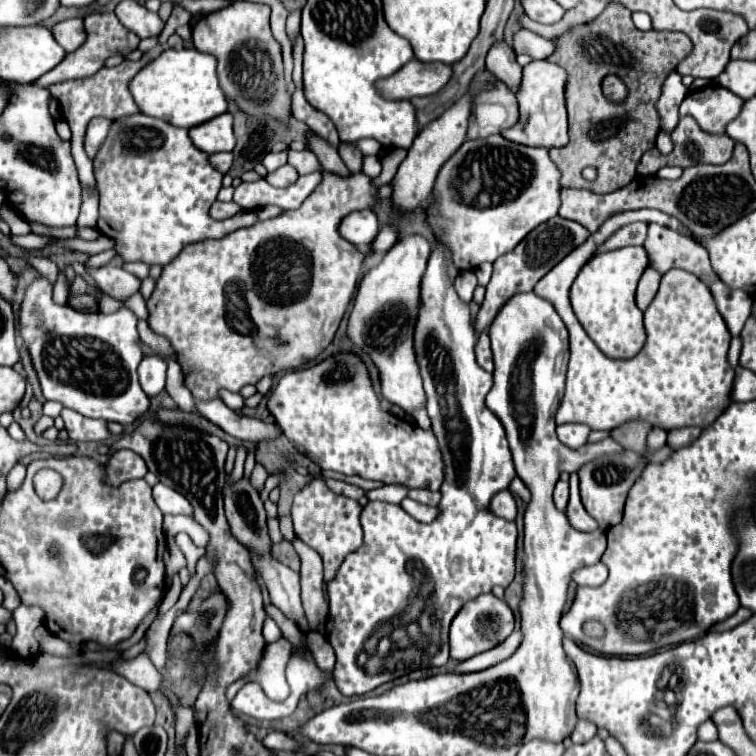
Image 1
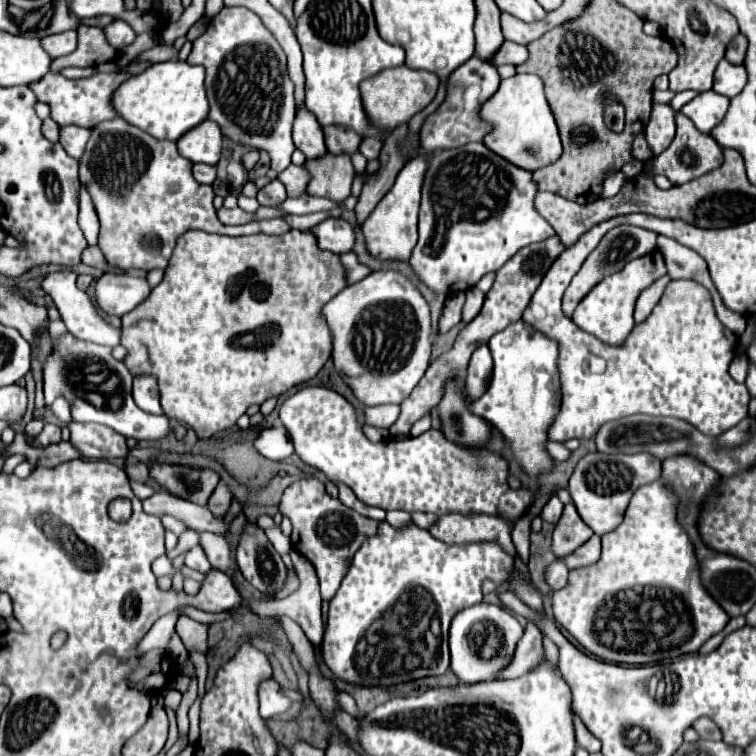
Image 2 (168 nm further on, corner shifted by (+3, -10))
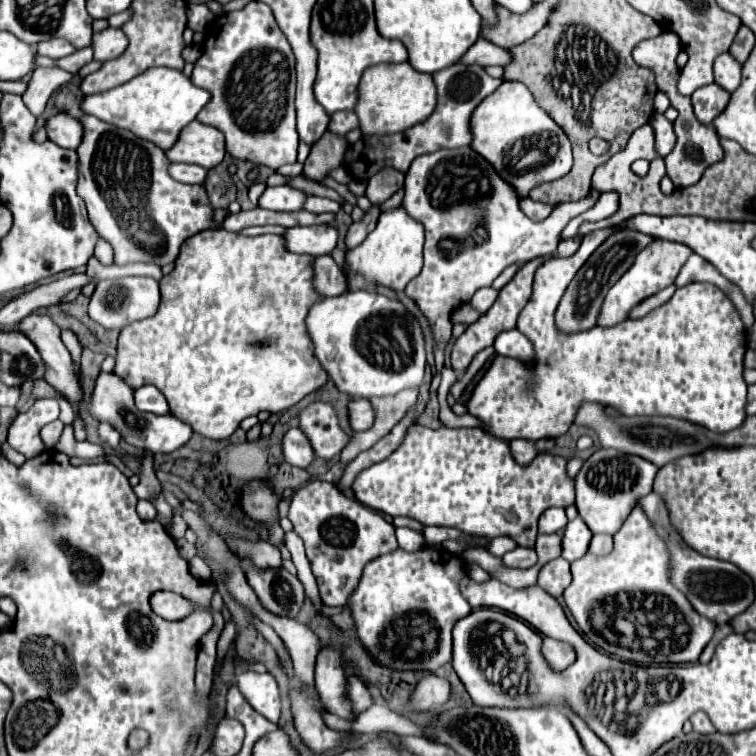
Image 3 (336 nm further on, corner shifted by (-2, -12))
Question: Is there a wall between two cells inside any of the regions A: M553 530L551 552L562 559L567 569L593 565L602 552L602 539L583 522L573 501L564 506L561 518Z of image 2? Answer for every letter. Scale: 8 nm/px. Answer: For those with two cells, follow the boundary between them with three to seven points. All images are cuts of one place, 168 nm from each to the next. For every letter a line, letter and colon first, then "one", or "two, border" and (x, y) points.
A: two, border (593, 532), (581, 545), (561, 558)

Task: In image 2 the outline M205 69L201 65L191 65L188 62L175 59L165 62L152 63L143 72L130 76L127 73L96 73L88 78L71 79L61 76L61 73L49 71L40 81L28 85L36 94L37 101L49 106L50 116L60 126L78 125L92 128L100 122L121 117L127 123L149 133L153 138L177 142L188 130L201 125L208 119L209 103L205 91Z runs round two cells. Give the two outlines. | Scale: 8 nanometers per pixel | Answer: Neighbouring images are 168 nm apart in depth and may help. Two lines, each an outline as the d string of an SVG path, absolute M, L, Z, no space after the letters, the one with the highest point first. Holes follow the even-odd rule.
M175 59L152 63L143 72L126 78L113 92L112 105L118 117L149 133L153 138L177 142L188 130L208 119L205 69L201 65Z
M49 71L40 81L32 83L28 87L36 94L37 101L42 101L49 106L50 116L58 125L78 125L87 129L100 125L100 122L118 117L118 113L112 105L113 92L126 78L130 78L130 74L96 73L88 78L69 80L69 78L61 76L61 73Z

